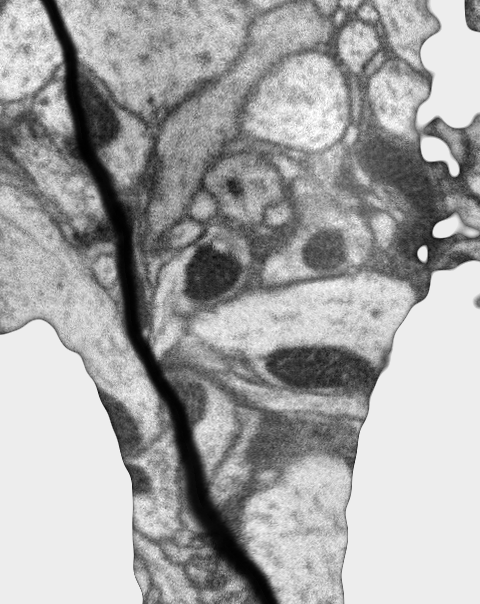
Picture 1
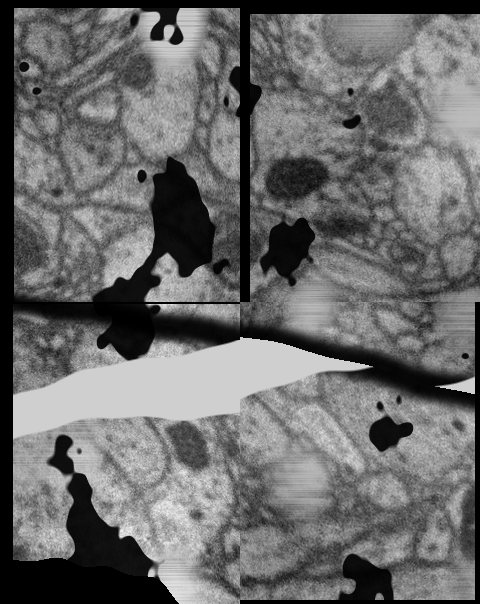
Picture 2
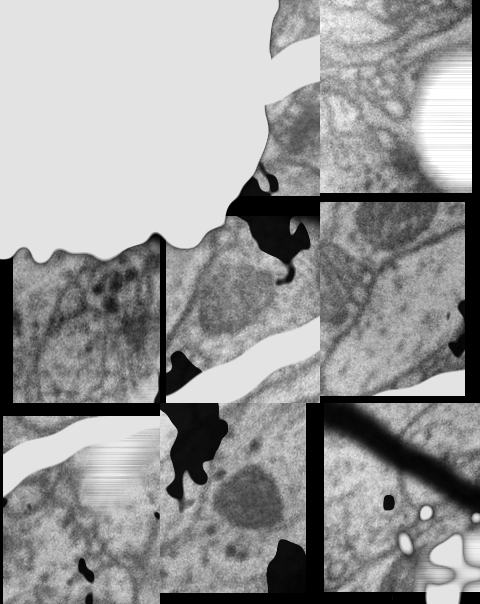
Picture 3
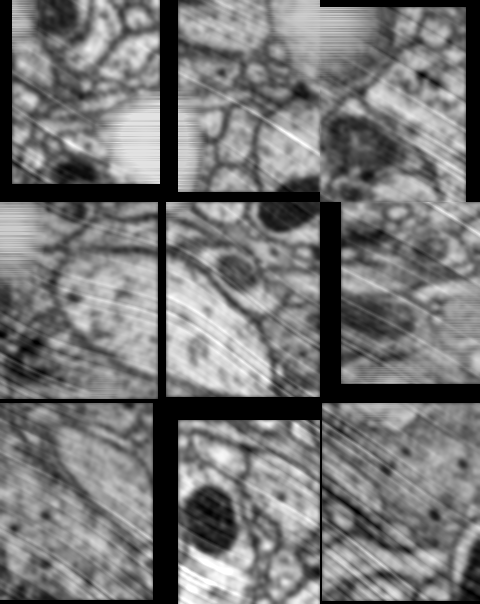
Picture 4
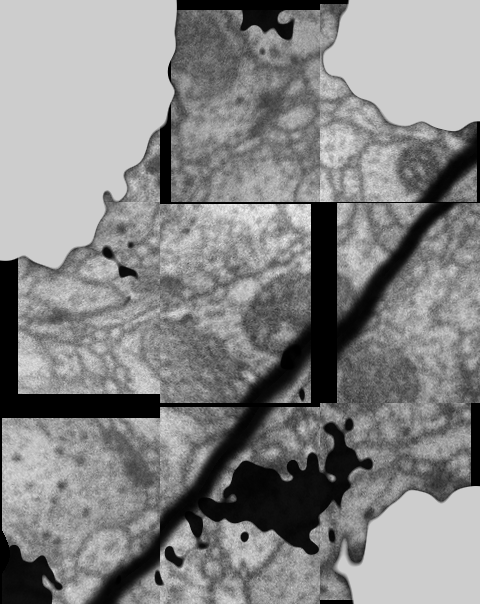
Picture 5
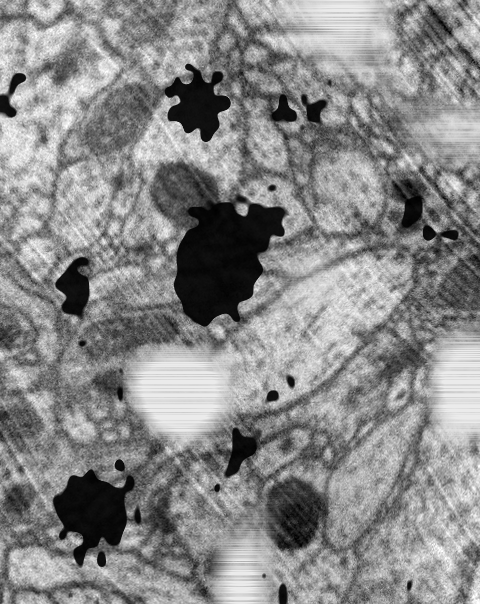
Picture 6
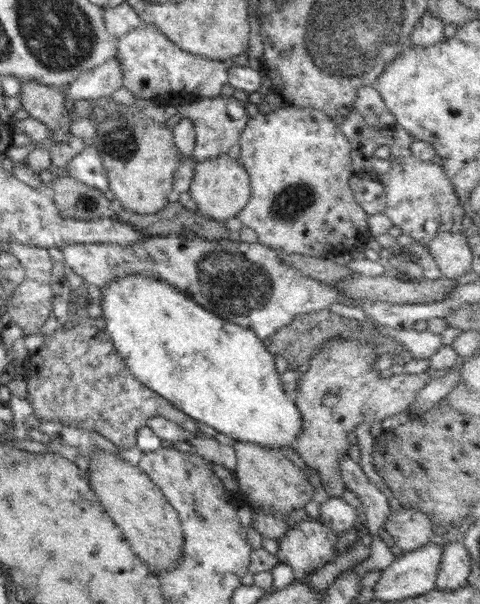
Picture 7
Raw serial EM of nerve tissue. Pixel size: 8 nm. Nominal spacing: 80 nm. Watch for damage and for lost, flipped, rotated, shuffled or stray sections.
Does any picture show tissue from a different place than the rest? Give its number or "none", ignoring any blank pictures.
1

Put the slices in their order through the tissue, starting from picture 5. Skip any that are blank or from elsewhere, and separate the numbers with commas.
5, 3, 7, 2, 4, 6

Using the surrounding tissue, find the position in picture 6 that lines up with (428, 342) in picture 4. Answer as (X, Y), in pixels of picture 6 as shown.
(71, 357)

